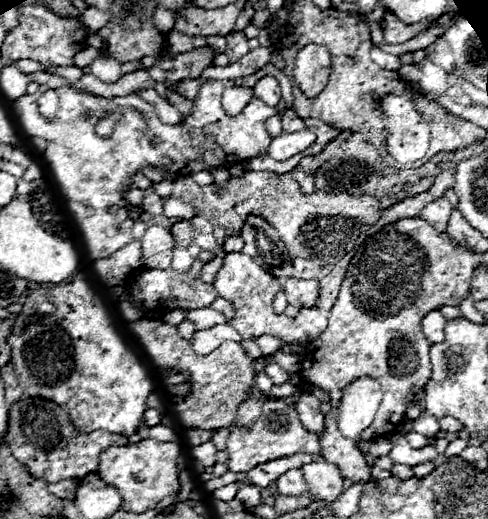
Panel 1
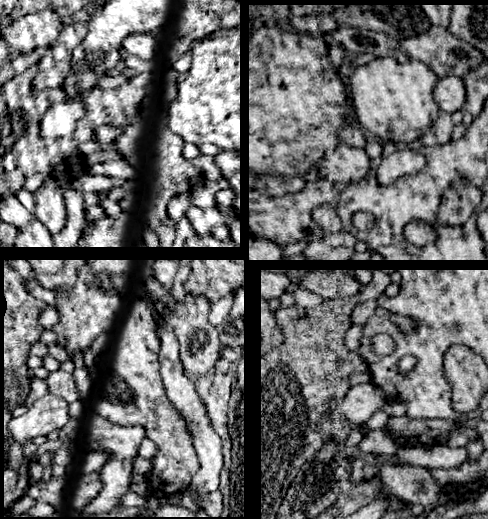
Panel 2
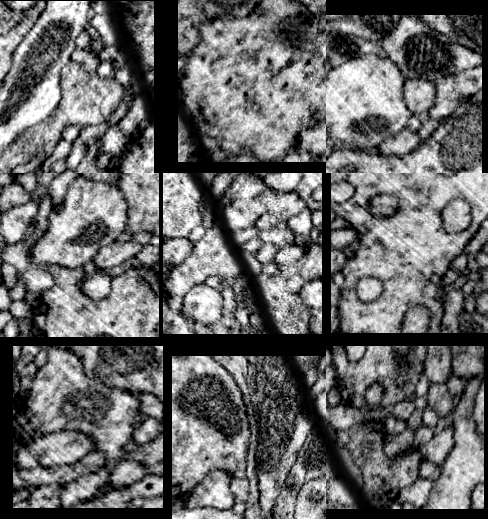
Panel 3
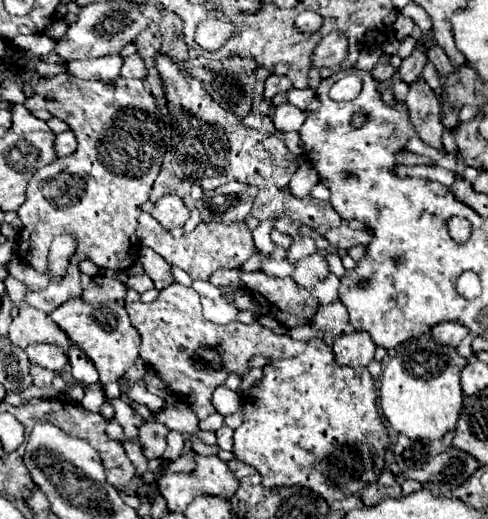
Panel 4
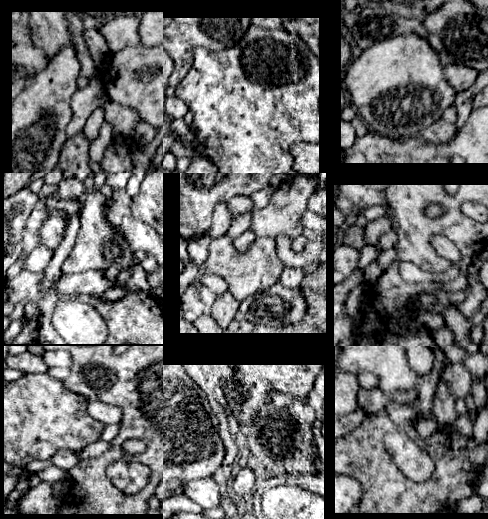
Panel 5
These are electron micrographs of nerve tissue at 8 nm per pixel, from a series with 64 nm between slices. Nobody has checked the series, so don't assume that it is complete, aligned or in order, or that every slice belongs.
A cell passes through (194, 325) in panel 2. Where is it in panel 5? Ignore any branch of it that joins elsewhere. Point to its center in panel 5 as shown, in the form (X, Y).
(225, 309)

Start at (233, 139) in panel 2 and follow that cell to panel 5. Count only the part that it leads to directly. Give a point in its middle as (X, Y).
(251, 104)

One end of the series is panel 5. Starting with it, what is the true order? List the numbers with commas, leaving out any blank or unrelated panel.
5, 1, 4, 3, 2

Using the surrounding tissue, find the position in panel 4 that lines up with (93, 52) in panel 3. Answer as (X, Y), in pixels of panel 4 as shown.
(144, 490)

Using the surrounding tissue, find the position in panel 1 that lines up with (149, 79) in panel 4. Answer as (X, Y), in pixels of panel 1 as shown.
(421, 215)

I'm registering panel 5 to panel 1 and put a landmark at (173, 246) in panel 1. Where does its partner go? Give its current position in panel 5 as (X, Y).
(318, 216)

